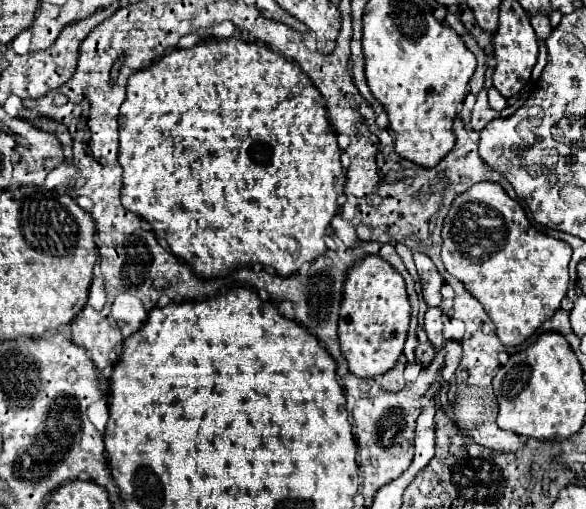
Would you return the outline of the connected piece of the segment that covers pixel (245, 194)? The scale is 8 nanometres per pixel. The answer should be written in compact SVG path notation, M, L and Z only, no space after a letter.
M239 38L227 40L205 40L187 50L173 50L163 56L153 66L135 72L127 82L127 98L121 104L119 112L119 164L123 166L123 190L121 202L127 210L145 218L155 236L167 240L169 250L189 264L195 276L207 280L231 274L237 268L263 264L271 266L279 276L297 274L305 262L313 262L317 256L327 252L325 232L331 224L331 218L337 214L337 198L343 194L343 166L339 162L341 150L337 146L335 128L329 122L329 114L323 102L323 96L313 86L311 78L285 56L259 46L255 42L245 42Z

